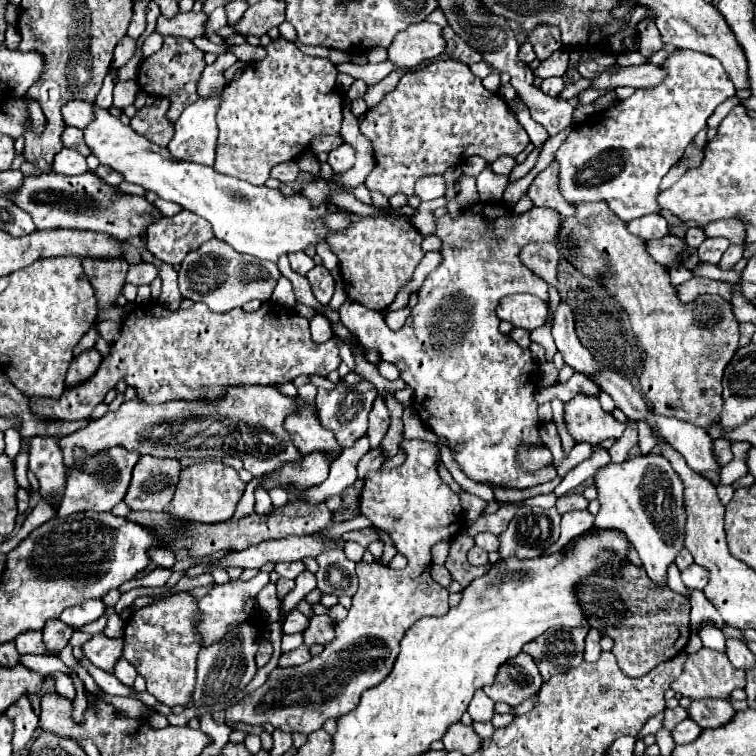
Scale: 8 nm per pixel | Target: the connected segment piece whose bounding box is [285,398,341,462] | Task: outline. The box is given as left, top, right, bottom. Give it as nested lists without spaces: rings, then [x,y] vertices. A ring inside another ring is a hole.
[[[295,398],[295,400],[299,402],[299,412],[289,416],[289,420],[285,422],[285,428],[293,436],[293,442],[297,444],[297,448],[301,448],[301,454],[307,456],[313,452],[321,452],[331,462],[339,458],[341,446],[337,444],[333,432],[321,428],[319,418],[311,410],[311,406],[307,406],[301,398]]]

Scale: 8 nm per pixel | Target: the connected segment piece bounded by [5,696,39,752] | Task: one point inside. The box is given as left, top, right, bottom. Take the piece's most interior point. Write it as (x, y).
(25, 720)

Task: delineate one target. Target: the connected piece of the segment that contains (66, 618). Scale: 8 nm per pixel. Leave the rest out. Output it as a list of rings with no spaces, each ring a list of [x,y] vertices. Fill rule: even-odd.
[[[87,600],[77,608],[69,608],[61,614],[61,620],[73,628],[81,628],[89,622],[95,622],[99,616],[105,614],[105,604],[101,600]]]

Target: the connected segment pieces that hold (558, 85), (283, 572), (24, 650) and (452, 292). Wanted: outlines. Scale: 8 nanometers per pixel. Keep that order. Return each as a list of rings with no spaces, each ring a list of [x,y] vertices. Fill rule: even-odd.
[[[545,78],[545,80],[541,82],[541,90],[543,90],[545,94],[549,94],[549,96],[559,96],[559,94],[563,92],[563,88],[565,88],[563,78]]]
[[[297,562],[297,564],[277,564],[275,566],[275,572],[283,578],[297,578],[301,572],[305,570],[303,562]]]
[[[39,630],[37,632],[23,632],[15,640],[15,644],[17,644],[17,652],[21,656],[25,656],[25,654],[49,654],[45,644],[43,644],[43,636]]]
[[[485,204],[481,208],[473,206],[463,210],[463,214],[455,220],[447,214],[437,218],[437,236],[443,240],[443,262],[423,282],[419,302],[411,310],[411,316],[401,330],[389,330],[383,316],[353,300],[345,300],[339,308],[341,322],[349,328],[349,332],[359,336],[359,342],[365,348],[377,348],[385,362],[399,368],[401,380],[415,390],[413,408],[417,416],[431,432],[447,440],[459,468],[471,480],[489,486],[523,490],[545,484],[557,476],[553,464],[547,464],[535,472],[525,472],[517,462],[517,450],[521,446],[543,446],[539,436],[541,422],[537,416],[539,404],[535,402],[535,392],[539,388],[539,366],[531,358],[529,348],[521,348],[515,340],[499,332],[499,318],[495,314],[499,300],[509,294],[529,292],[547,300],[547,282],[521,264],[519,252],[525,244],[553,242],[553,228],[557,228],[557,212],[537,206],[527,210],[523,216],[515,216],[501,204]]]

